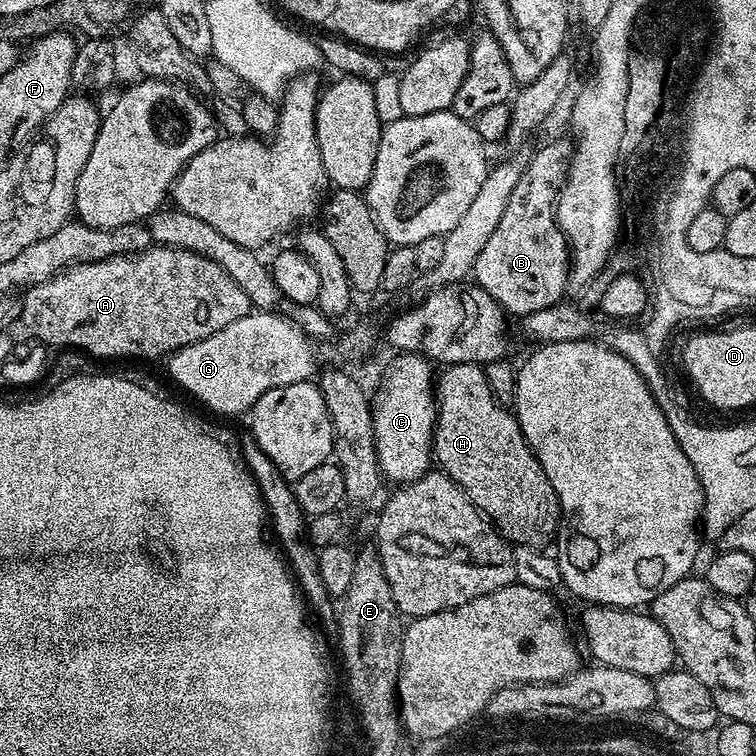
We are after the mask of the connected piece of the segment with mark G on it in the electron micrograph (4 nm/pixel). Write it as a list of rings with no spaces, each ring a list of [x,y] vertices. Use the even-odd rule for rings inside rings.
[[[253,310],[238,318],[238,322],[222,326],[218,334],[210,334],[202,342],[173,352],[166,364],[173,382],[185,388],[194,399],[201,400],[210,411],[236,416],[251,410],[266,390],[312,380],[318,372],[315,346],[311,336],[279,312]]]

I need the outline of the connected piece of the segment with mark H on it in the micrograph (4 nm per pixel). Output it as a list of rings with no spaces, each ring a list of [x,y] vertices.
[[[449,364],[441,372],[444,373],[439,373],[436,396],[435,463],[464,491],[475,508],[495,524],[496,531],[509,544],[547,549],[547,544],[557,539],[560,527],[558,494],[554,494],[546,470],[542,470],[534,450],[530,450],[515,415],[496,401],[481,365]]]

